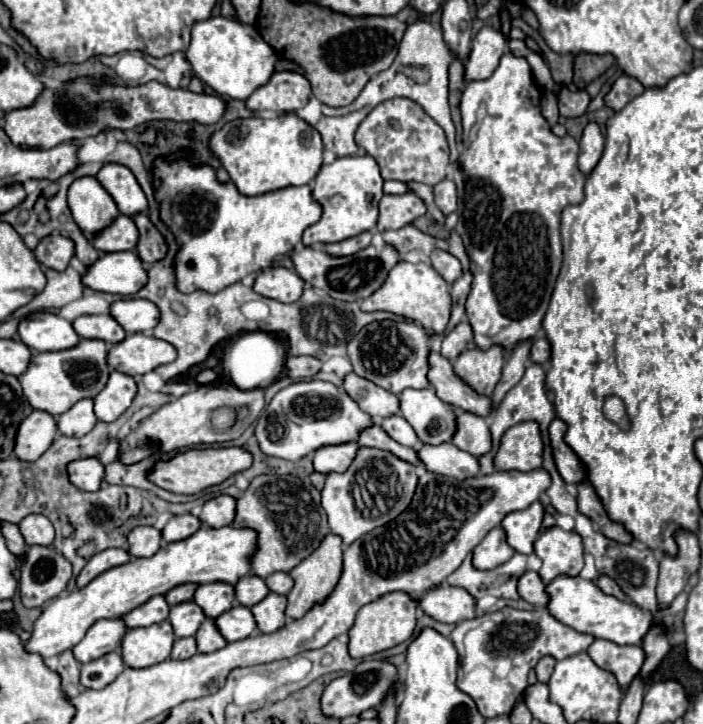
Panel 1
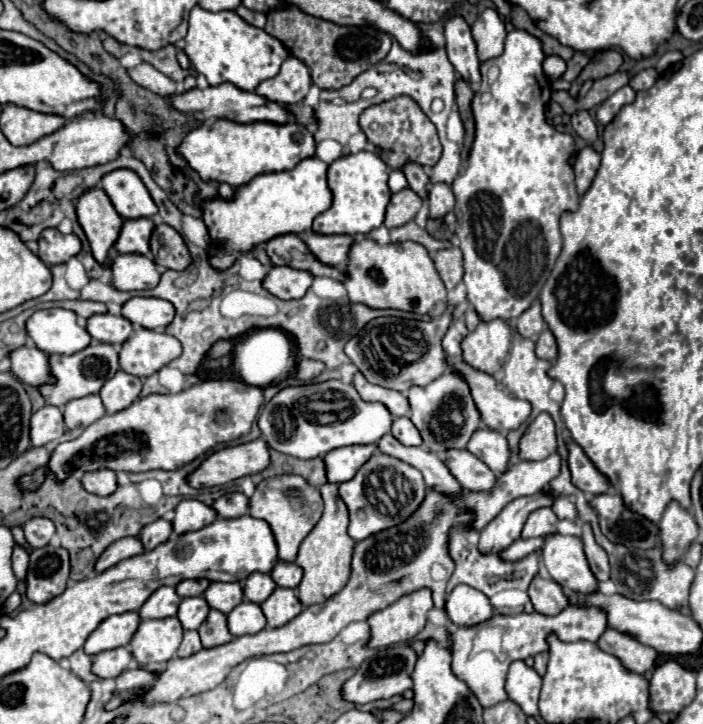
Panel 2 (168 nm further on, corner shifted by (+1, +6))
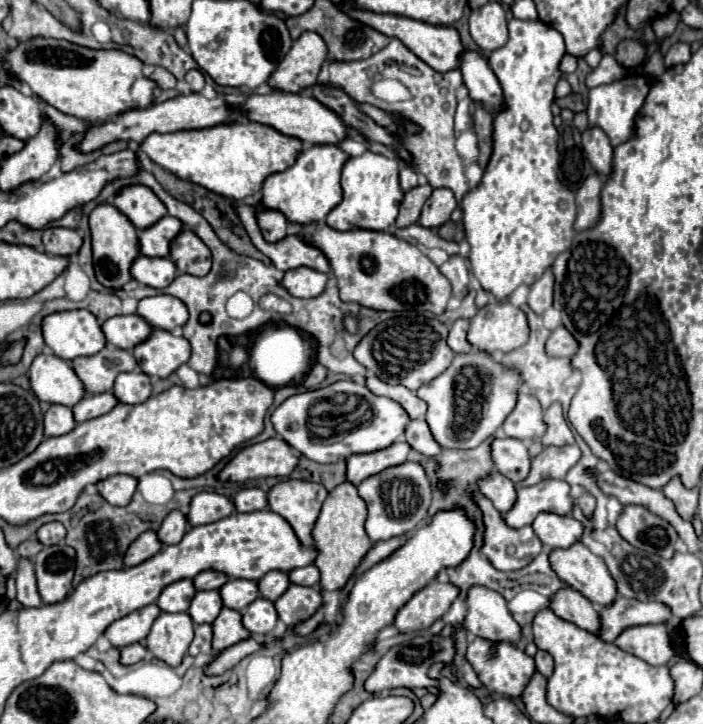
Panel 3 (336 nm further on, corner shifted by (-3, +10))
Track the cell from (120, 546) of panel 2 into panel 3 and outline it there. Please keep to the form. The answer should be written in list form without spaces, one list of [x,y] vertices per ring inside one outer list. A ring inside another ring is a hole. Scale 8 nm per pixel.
[[[148,530],[148,532],[140,534],[140,536],[128,546],[128,550],[126,550],[126,554],[124,554],[124,568],[136,566],[136,564],[148,560],[150,556],[158,554],[160,548],[162,548],[162,544],[158,542],[154,530]]]

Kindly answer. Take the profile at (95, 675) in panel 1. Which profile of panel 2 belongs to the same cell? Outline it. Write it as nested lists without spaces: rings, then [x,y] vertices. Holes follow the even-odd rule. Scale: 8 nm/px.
[[[114,648],[114,650],[106,650],[94,656],[94,674],[100,678],[116,678],[120,676],[120,672],[124,672],[128,668],[132,660],[132,652],[128,648]]]

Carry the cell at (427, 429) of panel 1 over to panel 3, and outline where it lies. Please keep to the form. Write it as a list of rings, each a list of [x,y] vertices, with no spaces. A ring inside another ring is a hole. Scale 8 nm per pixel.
[[[472,350],[468,354],[456,354],[448,370],[444,370],[438,378],[418,388],[418,398],[422,398],[428,404],[426,424],[430,426],[434,440],[442,448],[476,448],[480,442],[490,438],[502,426],[506,416],[512,412],[512,408],[516,406],[518,386],[520,386],[520,376],[516,370],[504,370],[486,352]]]

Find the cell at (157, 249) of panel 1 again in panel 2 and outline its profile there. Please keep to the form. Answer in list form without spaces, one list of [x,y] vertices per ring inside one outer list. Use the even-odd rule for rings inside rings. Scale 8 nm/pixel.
[[[160,224],[154,228],[150,246],[152,246],[150,250],[152,250],[154,262],[162,268],[184,270],[192,262],[192,256],[188,252],[182,236],[168,224]]]

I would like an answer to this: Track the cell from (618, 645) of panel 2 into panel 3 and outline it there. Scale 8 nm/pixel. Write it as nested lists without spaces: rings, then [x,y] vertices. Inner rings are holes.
[[[642,624],[626,628],[614,644],[624,652],[632,652],[652,666],[662,666],[674,656],[674,648],[664,624]]]

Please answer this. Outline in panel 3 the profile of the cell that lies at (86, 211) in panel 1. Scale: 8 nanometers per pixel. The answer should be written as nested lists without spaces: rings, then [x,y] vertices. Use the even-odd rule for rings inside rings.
[[[98,204],[90,212],[90,232],[92,232],[92,250],[94,250],[94,270],[96,278],[104,288],[122,288],[130,276],[130,264],[136,256],[140,256],[140,250],[136,248],[136,236],[138,230],[134,224],[112,204]]]

